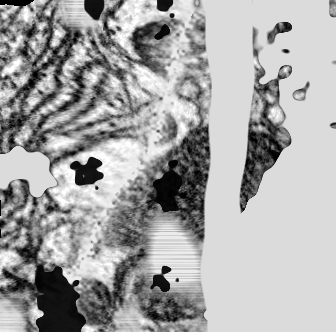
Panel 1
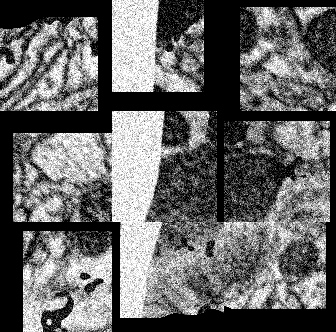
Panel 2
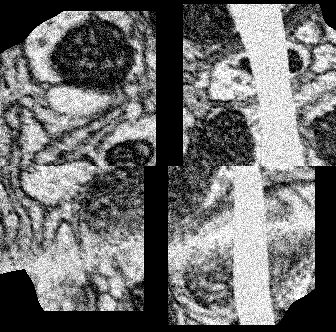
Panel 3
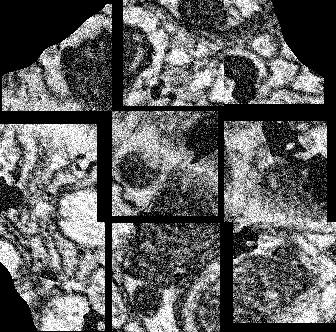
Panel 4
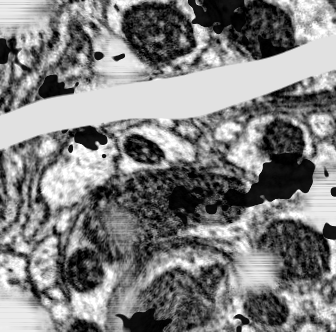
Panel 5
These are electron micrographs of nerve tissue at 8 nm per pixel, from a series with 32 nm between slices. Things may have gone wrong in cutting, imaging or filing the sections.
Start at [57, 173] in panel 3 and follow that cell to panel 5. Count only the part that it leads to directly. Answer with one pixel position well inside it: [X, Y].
[86, 166]

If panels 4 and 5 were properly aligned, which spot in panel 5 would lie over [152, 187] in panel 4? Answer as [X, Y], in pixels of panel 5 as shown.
[142, 164]

